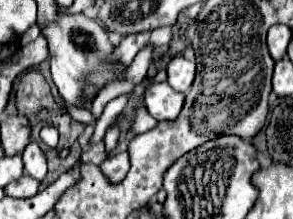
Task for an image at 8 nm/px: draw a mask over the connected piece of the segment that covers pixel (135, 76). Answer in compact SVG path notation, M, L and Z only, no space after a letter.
M148 45L146 49L142 49L142 51L136 55L134 63L128 67L128 73L122 75L122 79L116 79L116 81L108 83L104 89L100 89L100 93L98 93L96 99L92 101L92 109L90 109L90 113L94 115L94 119L100 119L100 115L102 115L102 111L104 111L104 107L106 107L108 101L112 101L112 99L118 97L118 95L130 93L138 83L144 81L146 71L148 71L148 65L150 65L152 49L154 49L152 45Z

